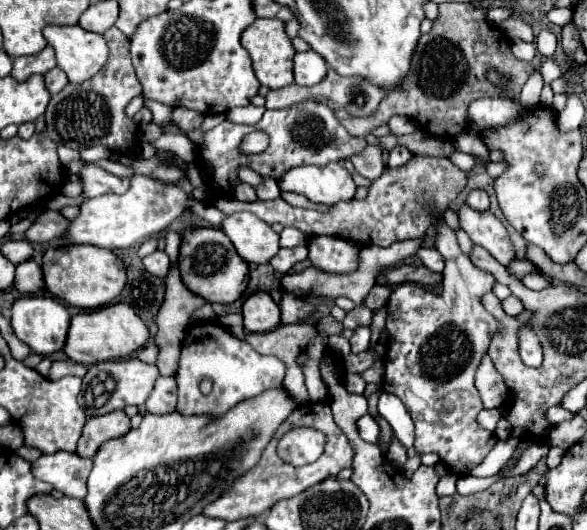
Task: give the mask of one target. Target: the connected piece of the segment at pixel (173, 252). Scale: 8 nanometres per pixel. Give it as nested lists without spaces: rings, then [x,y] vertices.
[[[168,231],[166,234],[166,247],[164,251],[170,258],[171,265],[177,260],[179,255],[180,235],[175,231]]]

